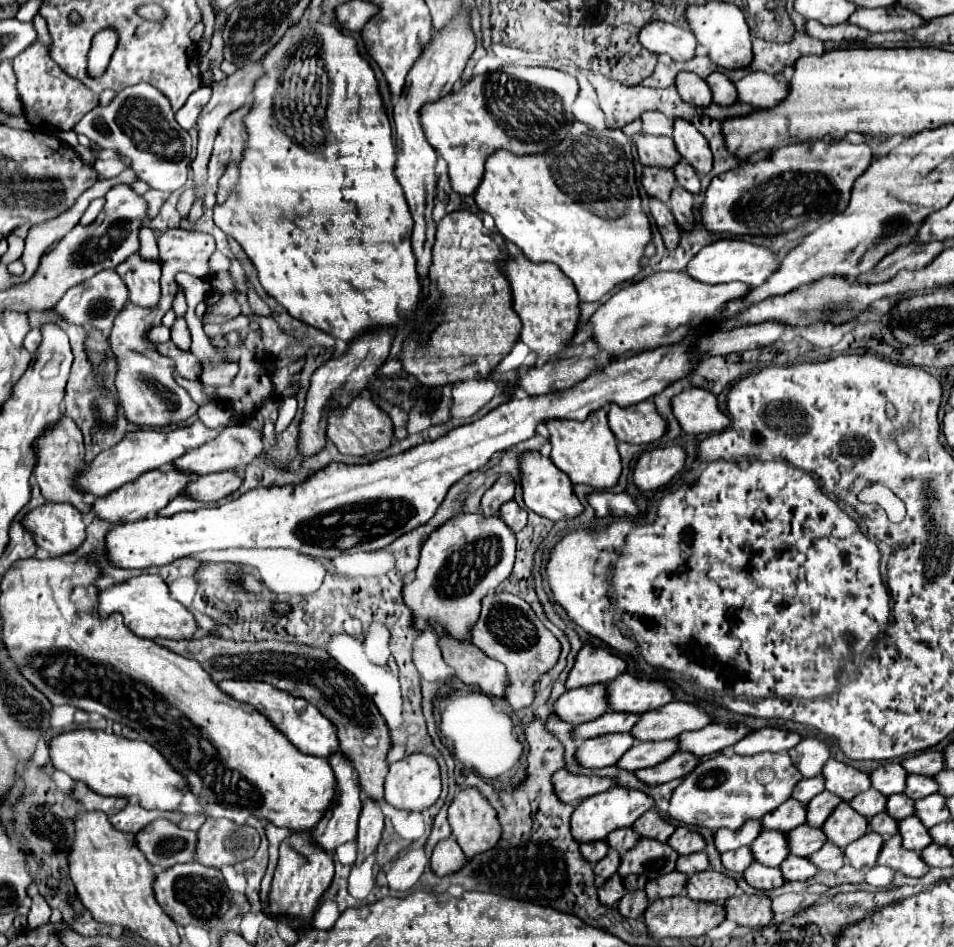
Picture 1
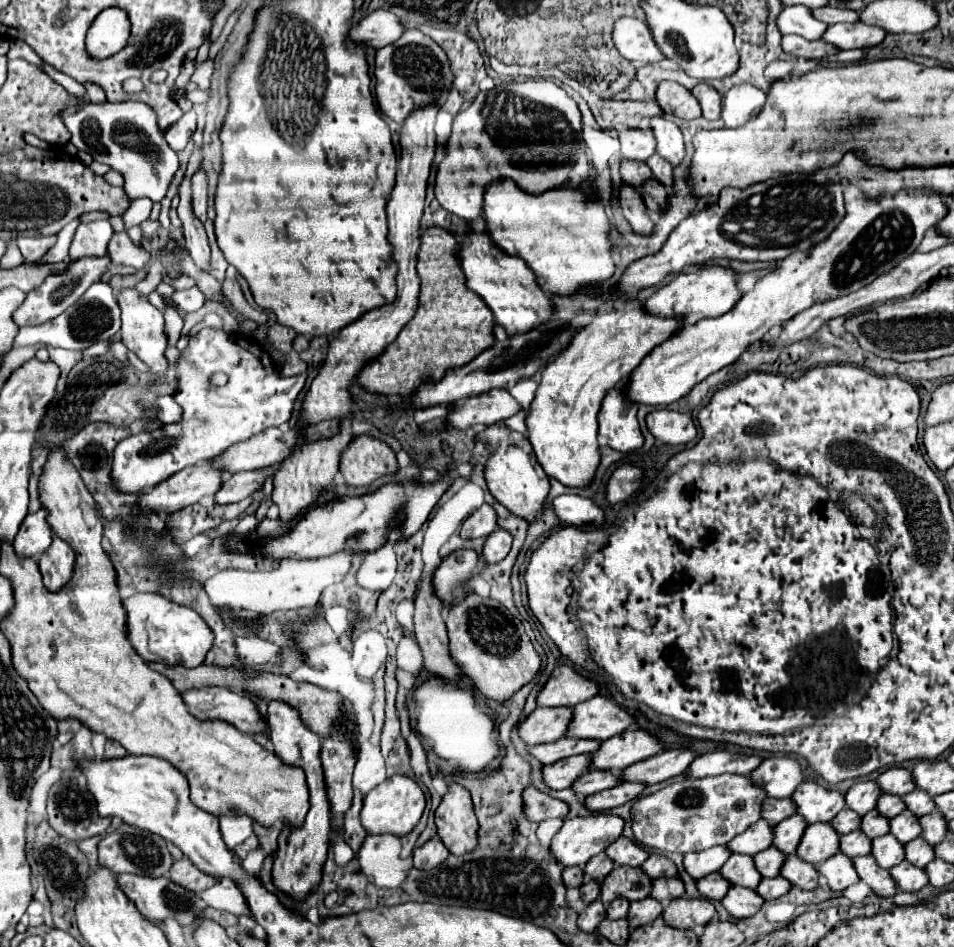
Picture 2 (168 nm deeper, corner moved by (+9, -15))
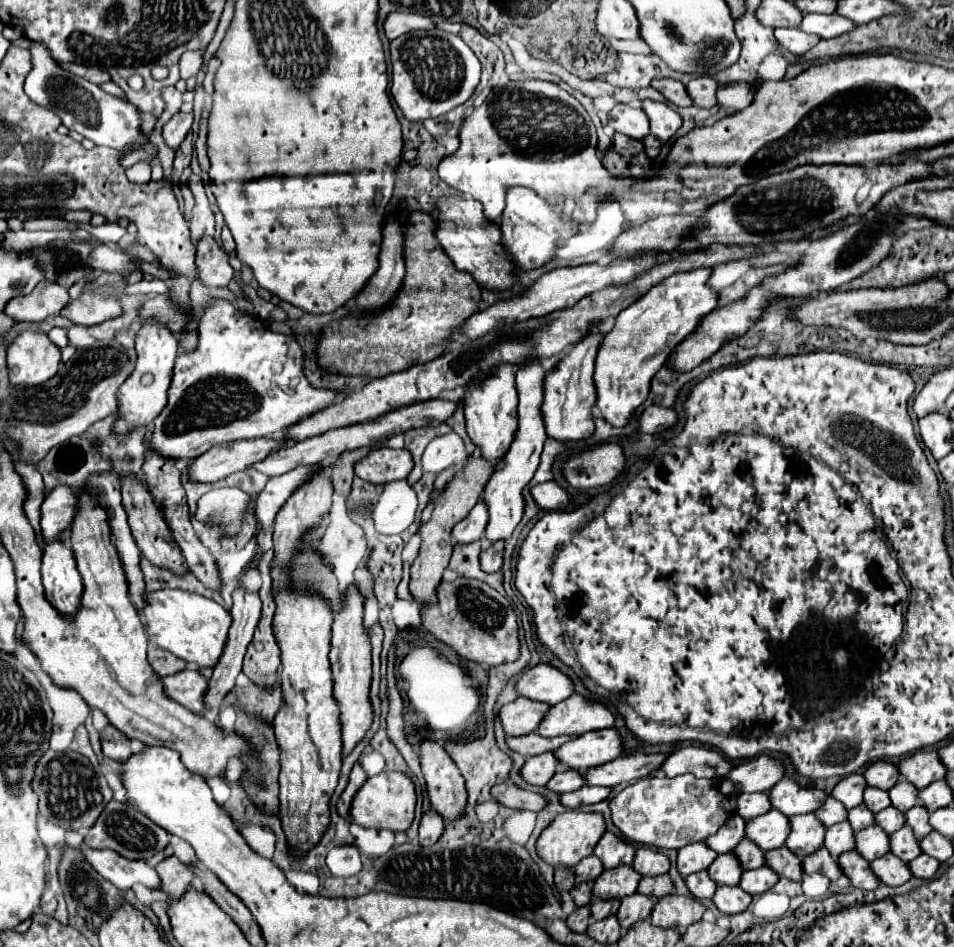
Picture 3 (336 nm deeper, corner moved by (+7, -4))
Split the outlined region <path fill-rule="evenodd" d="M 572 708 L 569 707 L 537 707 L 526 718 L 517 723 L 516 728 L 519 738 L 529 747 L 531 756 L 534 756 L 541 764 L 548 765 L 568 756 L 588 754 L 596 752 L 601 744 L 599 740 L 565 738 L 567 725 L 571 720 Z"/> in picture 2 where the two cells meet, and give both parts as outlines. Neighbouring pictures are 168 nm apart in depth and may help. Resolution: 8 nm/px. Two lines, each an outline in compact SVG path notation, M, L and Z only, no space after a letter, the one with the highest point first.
M565 706L537 707L517 723L519 738L528 747L555 742L564 738L571 715L572 708Z
M558 738L555 742L529 747L531 756L534 756L541 764L548 765L568 756L588 754L596 752L601 741L574 738Z

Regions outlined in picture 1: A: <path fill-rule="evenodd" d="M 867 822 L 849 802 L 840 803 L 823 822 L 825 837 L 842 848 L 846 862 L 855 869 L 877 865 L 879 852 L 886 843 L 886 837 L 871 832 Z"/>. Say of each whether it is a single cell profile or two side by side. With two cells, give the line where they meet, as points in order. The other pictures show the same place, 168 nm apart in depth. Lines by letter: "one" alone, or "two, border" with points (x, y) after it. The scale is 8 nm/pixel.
A: two, border (868, 831), (851, 842), (845, 850)

